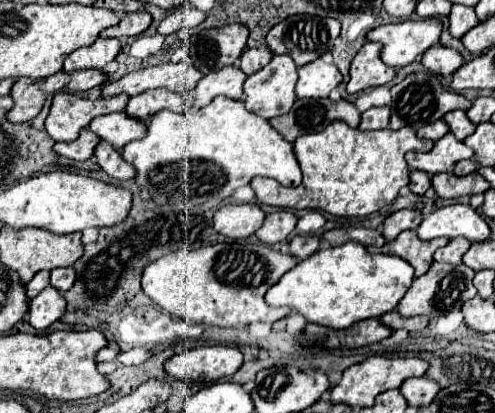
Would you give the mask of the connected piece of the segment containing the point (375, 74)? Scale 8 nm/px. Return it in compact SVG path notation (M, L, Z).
M368 41L356 53L356 57L352 59L352 65L350 65L350 81L346 87L348 93L360 93L370 87L380 87L394 79L396 71L382 63L380 51L382 51L380 43Z

